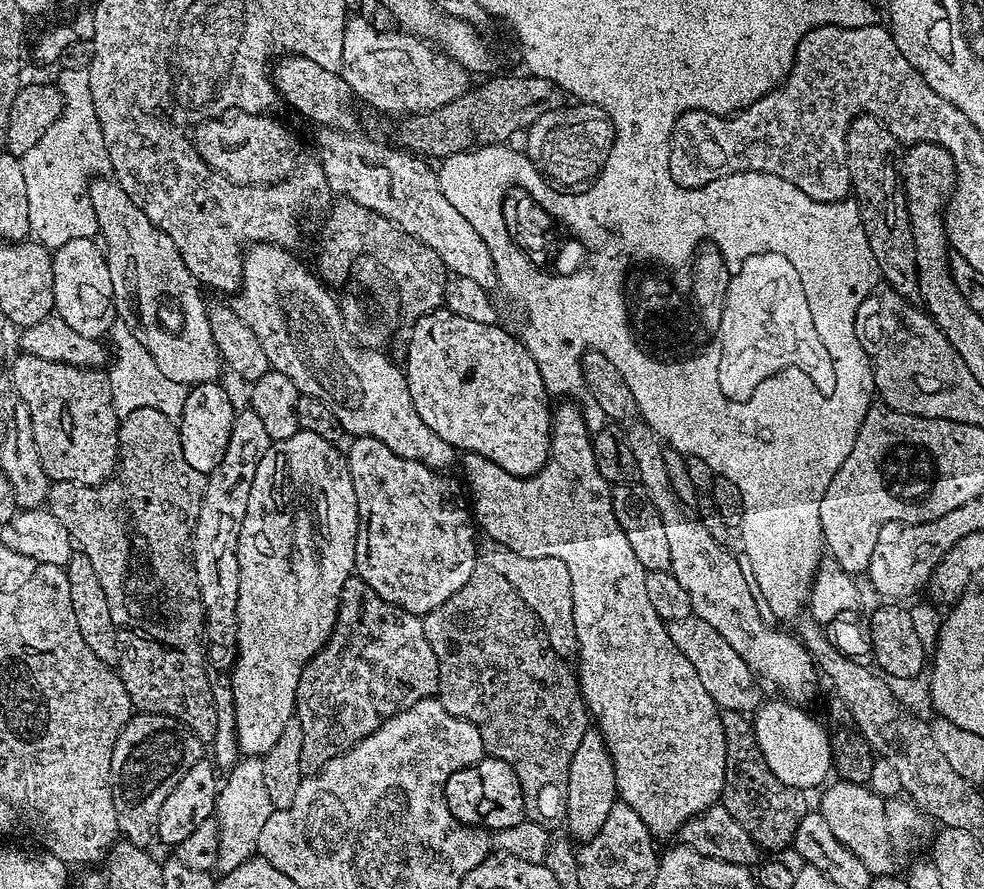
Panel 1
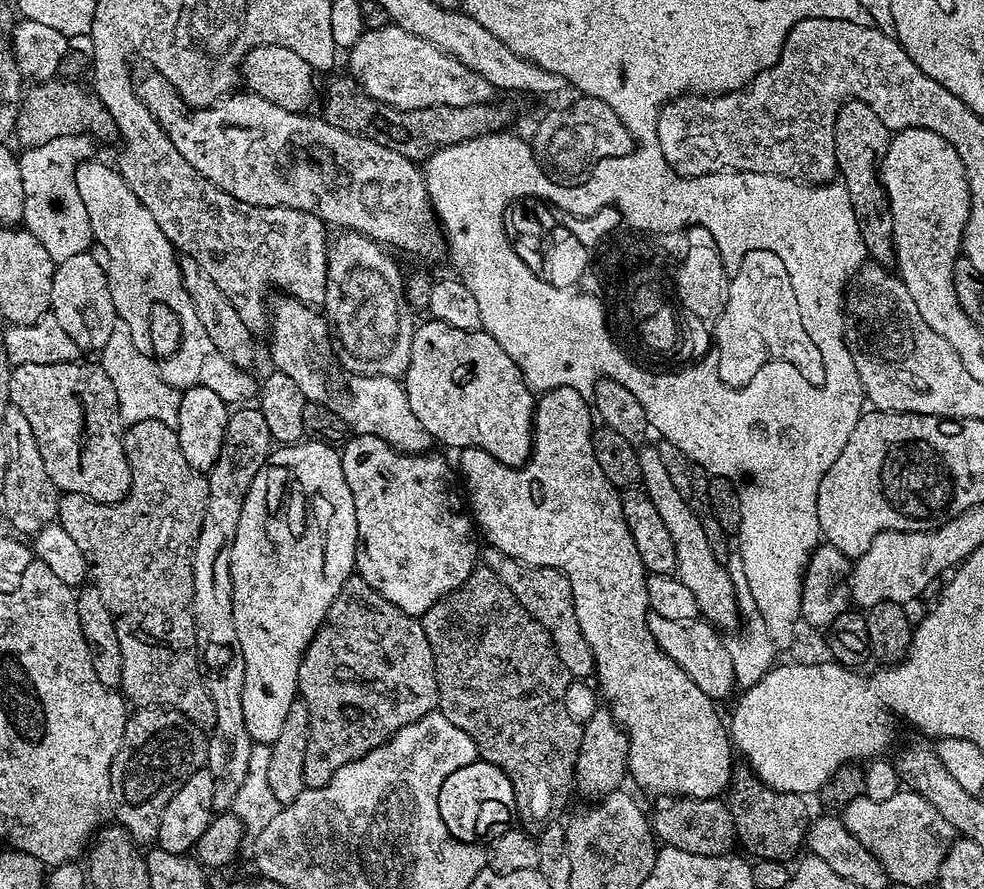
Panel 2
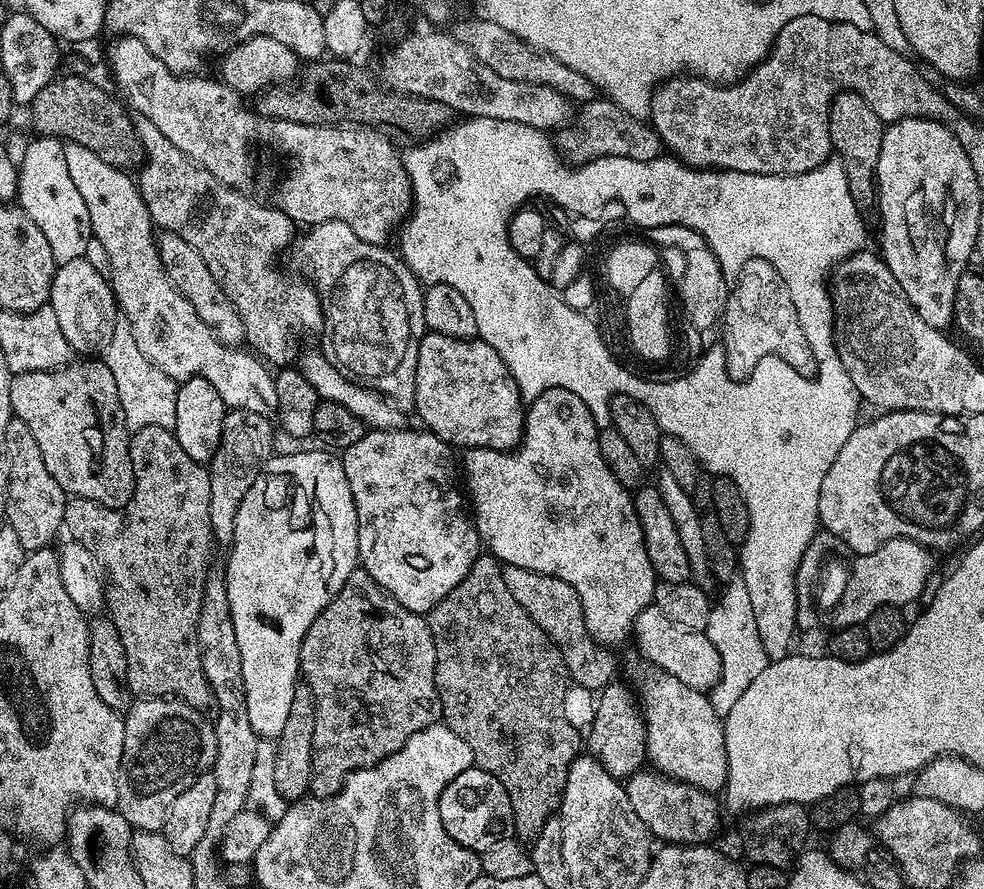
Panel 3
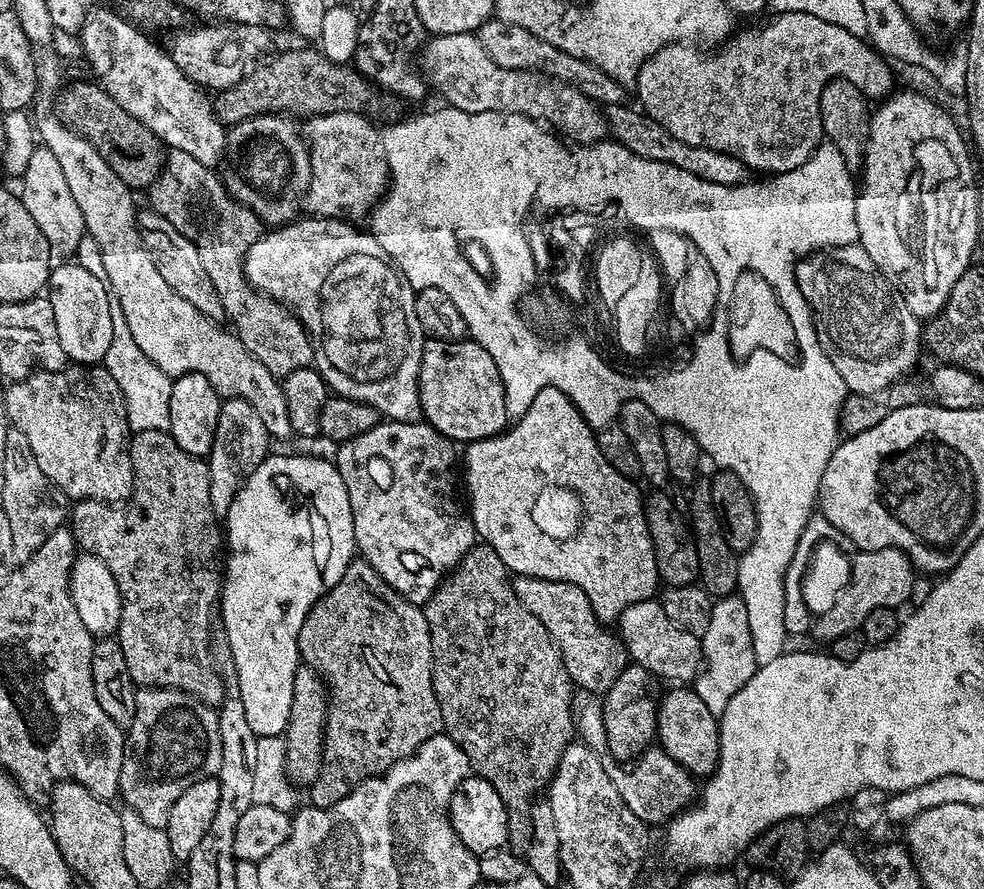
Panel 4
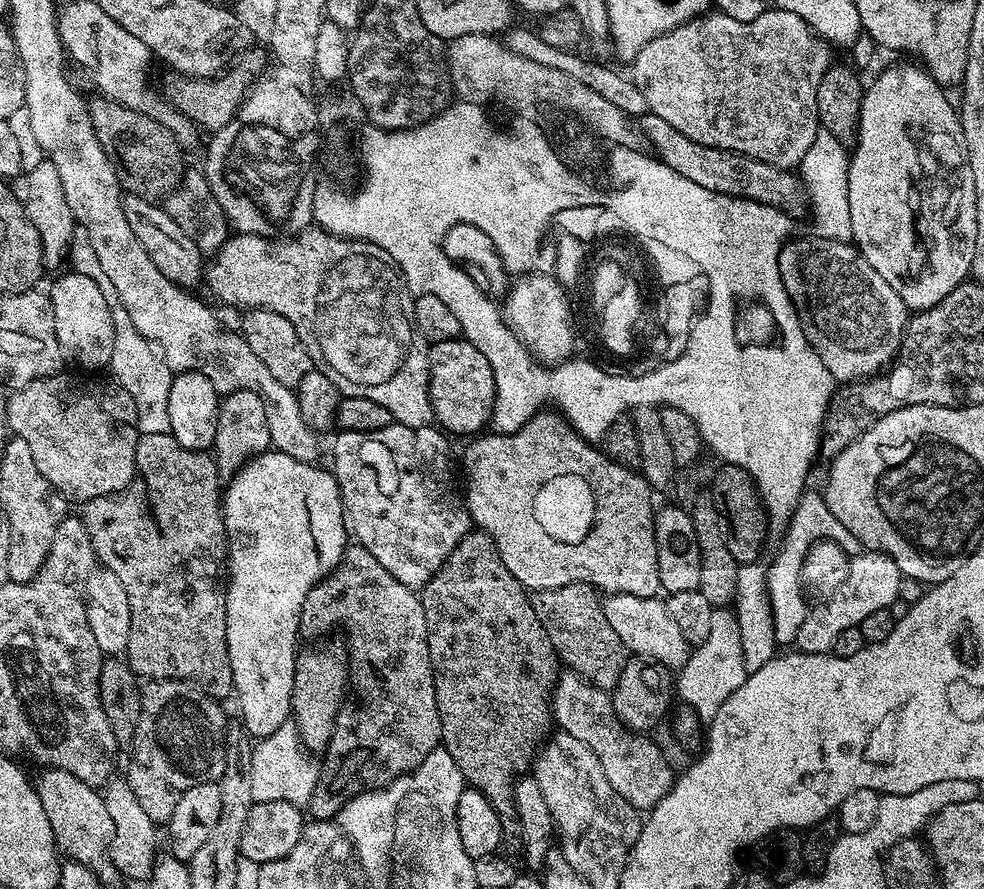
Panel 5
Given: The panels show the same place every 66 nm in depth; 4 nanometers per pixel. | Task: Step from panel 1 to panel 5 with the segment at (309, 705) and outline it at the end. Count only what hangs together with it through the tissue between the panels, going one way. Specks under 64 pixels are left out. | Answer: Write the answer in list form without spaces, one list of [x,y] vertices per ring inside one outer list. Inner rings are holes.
[[[355,542],[349,543],[338,566],[329,576],[319,580],[310,594],[306,594],[306,602],[302,602],[301,637],[324,638],[327,632],[335,628],[344,628],[348,635],[346,651],[350,661],[350,676],[354,688],[356,684],[360,705],[349,712],[348,709],[341,711],[336,717],[328,749],[322,754],[314,794],[306,805],[307,815],[312,820],[328,820],[355,796],[393,784],[405,772],[413,772],[442,744],[430,646],[426,638],[426,614],[420,596],[398,582],[398,578],[394,578],[394,574],[390,574],[390,570],[386,570],[386,566],[382,566],[382,562],[378,562],[378,558],[366,550],[366,546]]]

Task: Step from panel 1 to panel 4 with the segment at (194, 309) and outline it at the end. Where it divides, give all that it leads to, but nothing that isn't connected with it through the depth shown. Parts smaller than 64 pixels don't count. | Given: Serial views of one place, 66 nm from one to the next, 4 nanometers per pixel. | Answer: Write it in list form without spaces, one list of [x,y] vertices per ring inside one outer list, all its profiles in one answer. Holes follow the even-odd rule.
[[[49,114],[38,120],[38,140],[43,147],[50,150],[50,154],[54,154],[54,158],[58,158],[58,166],[62,166],[62,174],[66,174],[70,194],[74,194],[74,202],[78,202],[78,210],[82,210],[85,233],[98,243],[106,269],[105,279],[122,306],[126,326],[130,326],[130,334],[134,334],[138,350],[142,350],[142,354],[146,354],[146,358],[150,358],[154,366],[161,368],[170,377],[197,372],[210,378],[210,386],[214,386],[214,390],[222,398],[250,402],[250,406],[258,410],[262,422],[266,422],[266,430],[273,441],[293,439],[290,410],[286,410],[284,389],[278,377],[270,374],[270,370],[266,370],[266,366],[262,366],[262,362],[258,362],[258,358],[254,358],[254,354],[246,350],[246,346],[236,337],[235,331],[227,327],[220,328],[224,326],[194,310],[194,306],[190,306],[186,298],[174,294],[174,290],[170,290],[170,285],[162,279],[162,274],[158,274],[158,266],[140,237],[137,224],[138,205],[132,201],[133,189],[127,188],[122,178],[118,178],[114,170],[110,170],[102,154],[98,154],[98,150],[94,150],[94,146],[90,146],[90,142],[86,142],[86,138],[82,138],[73,128],[66,127],[59,116]]]

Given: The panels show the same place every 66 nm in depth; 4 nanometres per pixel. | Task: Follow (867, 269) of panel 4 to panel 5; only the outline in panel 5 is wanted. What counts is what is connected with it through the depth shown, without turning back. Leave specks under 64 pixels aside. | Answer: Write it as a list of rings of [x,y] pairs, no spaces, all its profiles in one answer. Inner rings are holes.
[[[815,234],[809,236],[809,240],[789,239],[780,252],[781,278],[785,284],[786,293],[788,293],[794,307],[796,307],[797,316],[802,327],[804,327],[804,333],[808,335],[808,345],[818,354],[822,366],[826,366],[826,370],[832,375],[833,381],[851,382],[883,373],[900,354],[900,343],[904,341],[904,326],[909,319],[910,309],[902,302],[902,298],[894,290],[894,286],[890,286],[890,282],[886,282],[886,278],[882,278],[882,274],[878,274],[878,270],[874,270],[874,266],[870,266],[870,262],[866,262],[863,254],[851,243],[824,240]]]

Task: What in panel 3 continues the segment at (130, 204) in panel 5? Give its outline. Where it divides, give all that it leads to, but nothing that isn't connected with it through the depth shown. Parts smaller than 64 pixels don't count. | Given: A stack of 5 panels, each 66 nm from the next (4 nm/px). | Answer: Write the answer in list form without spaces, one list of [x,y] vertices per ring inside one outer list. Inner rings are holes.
[[[161,231],[156,236],[156,249],[164,267],[164,273],[180,291],[182,298],[186,298],[186,302],[194,306],[194,314],[198,314],[198,318],[206,322],[206,326],[216,335],[218,342],[222,342],[228,348],[240,348],[245,343],[242,318],[238,310],[234,310],[234,302],[230,302],[222,286],[218,286],[214,274],[210,274],[210,266],[206,266],[202,254],[198,254],[198,250],[194,250],[194,246],[186,242],[186,238],[178,238],[178,234],[166,231]]]

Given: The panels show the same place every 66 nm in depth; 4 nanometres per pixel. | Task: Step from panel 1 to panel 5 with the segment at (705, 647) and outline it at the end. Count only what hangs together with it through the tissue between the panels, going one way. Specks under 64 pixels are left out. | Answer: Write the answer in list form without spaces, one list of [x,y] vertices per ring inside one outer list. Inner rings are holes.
[[[625,592],[609,595],[603,601],[606,622],[614,626],[618,638],[622,638],[624,647],[629,653],[645,660],[653,660],[656,664],[666,666],[670,670],[679,670],[687,662],[690,655],[690,645],[682,638],[682,630],[670,618],[670,610],[666,610],[664,600],[651,596],[638,598]]]

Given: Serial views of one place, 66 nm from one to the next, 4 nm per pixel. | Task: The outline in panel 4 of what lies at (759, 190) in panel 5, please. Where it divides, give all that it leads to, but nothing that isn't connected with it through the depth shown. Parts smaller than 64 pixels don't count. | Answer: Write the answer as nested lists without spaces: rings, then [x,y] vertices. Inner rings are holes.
[[[630,106],[627,112],[612,112],[611,129],[616,129],[616,135],[620,136],[627,149],[632,150],[634,155],[644,159],[652,159],[654,162],[669,163],[670,166],[689,171],[698,178],[706,179],[707,182],[721,183],[722,186],[734,186],[745,183],[749,179],[749,169],[744,167],[743,162],[726,155],[725,152],[710,150],[709,148],[698,148],[686,146],[684,142],[678,142],[676,138],[658,122],[645,116],[643,111]]]

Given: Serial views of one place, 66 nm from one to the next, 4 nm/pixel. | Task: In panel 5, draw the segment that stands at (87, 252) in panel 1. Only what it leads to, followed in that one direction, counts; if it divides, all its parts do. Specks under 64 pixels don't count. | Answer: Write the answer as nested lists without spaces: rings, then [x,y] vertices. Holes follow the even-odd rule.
[[[71,270],[65,271],[65,276],[60,276],[50,287],[52,309],[54,310],[54,330],[61,353],[68,356],[76,364],[81,364],[81,369],[100,368],[111,365],[114,354],[114,322],[110,314],[110,306],[106,306],[106,298],[102,298],[102,290],[98,290],[98,282],[94,278],[86,278],[86,274],[78,274]]]

